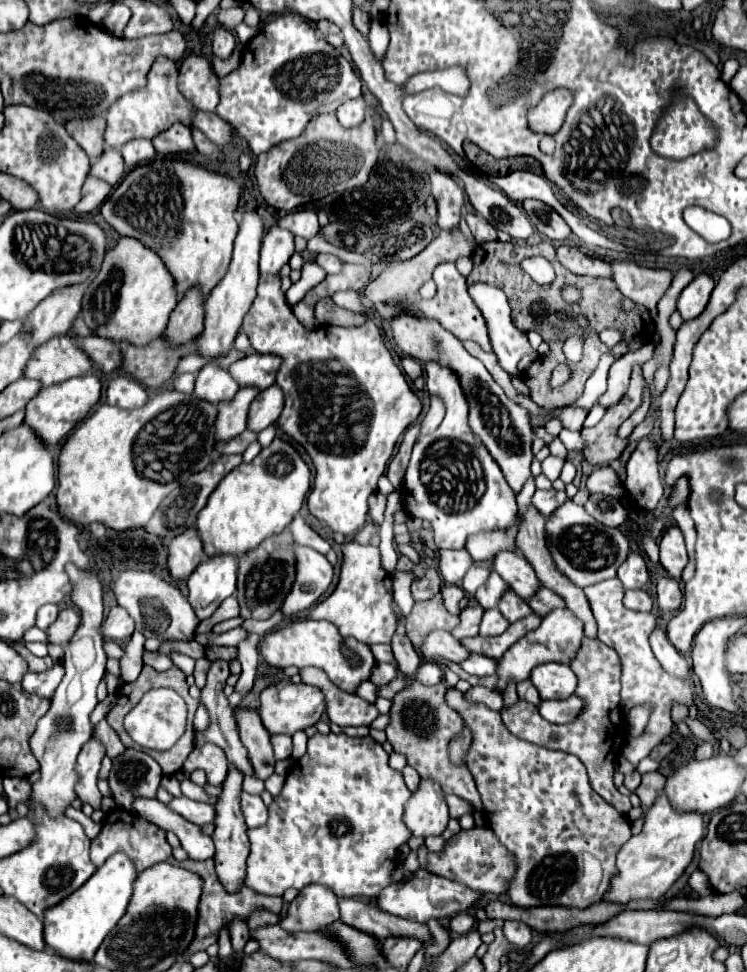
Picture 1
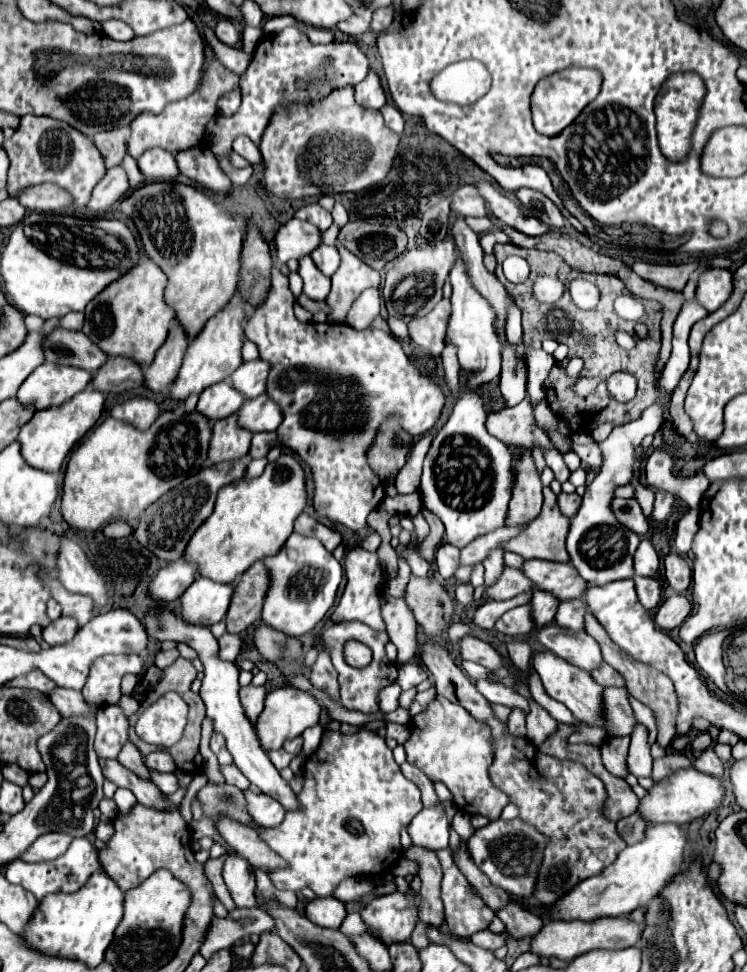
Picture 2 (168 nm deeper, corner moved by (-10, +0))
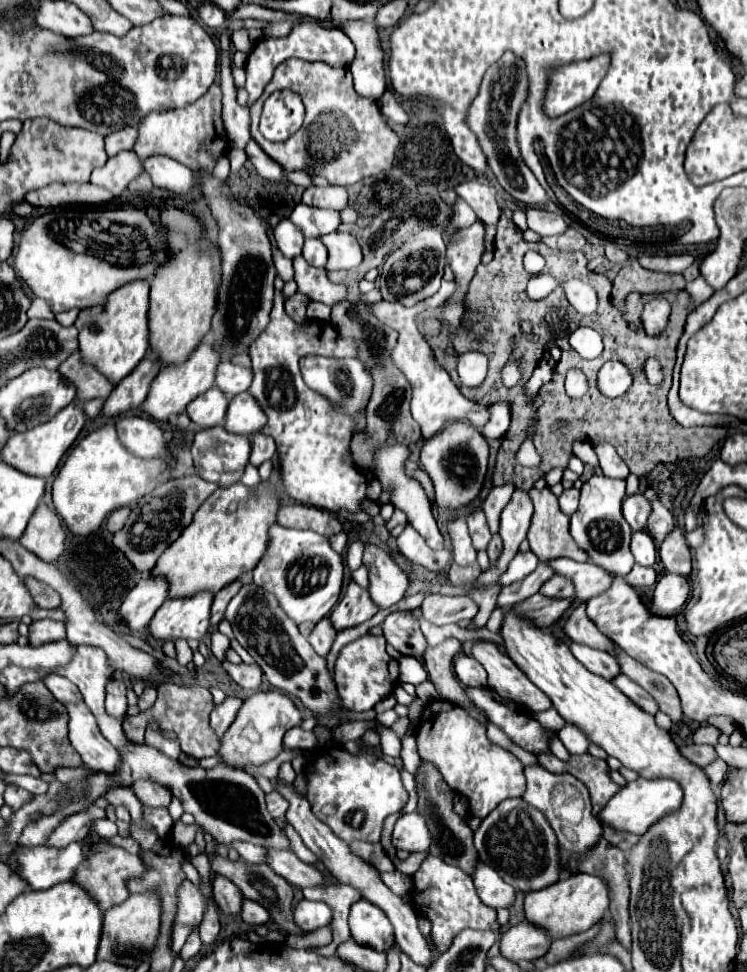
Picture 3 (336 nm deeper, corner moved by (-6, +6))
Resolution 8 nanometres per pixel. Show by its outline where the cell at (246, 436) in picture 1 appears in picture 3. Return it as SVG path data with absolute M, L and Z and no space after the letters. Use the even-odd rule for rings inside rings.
M254 432L254 434L250 436L250 440L252 440L250 462L252 462L252 466L258 468L262 462L266 462L266 460L270 460L270 458L274 456L276 444L274 444L274 440L272 440L270 436L260 434L260 432Z

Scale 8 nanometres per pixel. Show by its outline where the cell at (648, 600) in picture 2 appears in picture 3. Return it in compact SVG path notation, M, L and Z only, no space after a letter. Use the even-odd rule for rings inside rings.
M636 564L632 568L632 572L628 576L624 576L624 580L632 586L632 588L648 588L648 586L654 586L656 582L656 572L654 568L644 568L640 564Z

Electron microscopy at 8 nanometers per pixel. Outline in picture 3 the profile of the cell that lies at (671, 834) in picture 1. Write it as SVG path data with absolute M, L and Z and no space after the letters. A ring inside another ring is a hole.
M592 874L560 878L556 884L536 892L528 892L524 898L526 922L540 926L554 940L586 932L604 916L606 910L608 910L608 888L598 876Z

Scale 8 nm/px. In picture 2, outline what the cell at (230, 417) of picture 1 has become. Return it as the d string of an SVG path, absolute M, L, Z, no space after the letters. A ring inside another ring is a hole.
M238 414L216 420L212 426L212 440L208 458L212 464L222 460L234 460L248 454L252 432L238 424Z

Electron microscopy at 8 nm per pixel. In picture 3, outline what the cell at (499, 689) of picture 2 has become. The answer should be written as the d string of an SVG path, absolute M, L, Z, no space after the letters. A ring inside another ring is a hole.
M548 710L548 712L538 712L534 714L534 718L544 726L544 728L564 728L564 720L560 718L560 714L556 714L554 710Z

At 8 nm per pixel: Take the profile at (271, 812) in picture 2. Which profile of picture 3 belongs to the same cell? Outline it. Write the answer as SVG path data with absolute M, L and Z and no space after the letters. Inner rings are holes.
M276 790L266 796L266 804L268 804L268 812L274 818L282 818L286 814L286 810L288 810L288 800L284 796L280 796Z

